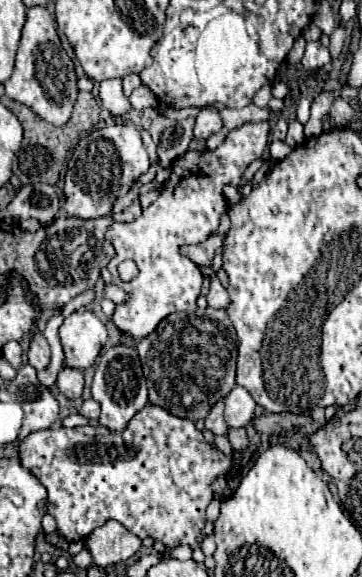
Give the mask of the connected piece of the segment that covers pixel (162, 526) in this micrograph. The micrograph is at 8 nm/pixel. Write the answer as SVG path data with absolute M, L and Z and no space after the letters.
M147 403L127 425L123 433L111 433L107 427L57 427L43 429L27 435L17 443L19 463L33 473L47 489L47 513L55 517L57 531L65 541L79 541L89 537L93 529L109 519L127 525L137 537L153 537L169 547L191 545L199 547L205 527L205 507L213 499L211 483L231 471L231 459L217 447L209 447L203 433L197 431L193 421L173 417L165 409Z

